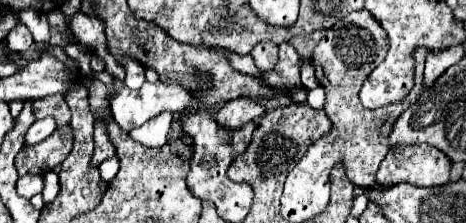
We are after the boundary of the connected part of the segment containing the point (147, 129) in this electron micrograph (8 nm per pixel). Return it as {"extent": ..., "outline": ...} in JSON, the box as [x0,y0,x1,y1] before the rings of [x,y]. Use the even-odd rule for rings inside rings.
{"extent":[129,114,173,148],"outline":[[[159,114],[155,120],[143,124],[141,128],[131,130],[129,136],[131,136],[137,144],[159,148],[159,146],[163,146],[163,144],[167,142],[167,132],[169,132],[171,120],[173,120],[171,114]]]}

